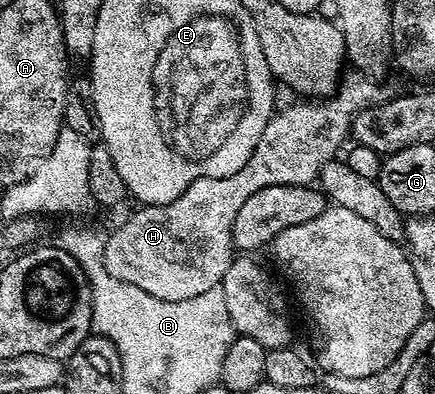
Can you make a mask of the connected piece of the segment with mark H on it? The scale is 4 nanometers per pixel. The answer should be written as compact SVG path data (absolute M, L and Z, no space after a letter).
M363 74L352 75L344 75L338 88L327 99L307 98L299 102L303 104L292 102L278 109L261 133L261 142L253 146L249 162L245 162L237 174L229 174L225 178L197 178L185 190L185 194L173 198L173 202L136 207L136 212L115 233L106 237L105 270L113 278L121 278L121 282L129 282L129 286L137 286L137 290L145 290L145 294L153 294L154 298L161 298L165 302L185 302L185 298L195 298L210 288L219 288L225 278L225 270L229 270L233 259L231 231L237 210L241 210L241 206L245 206L246 200L252 194L257 194L257 190L265 190L265 186L310 185L318 181L321 166L336 159L348 143L346 140L349 140L355 115L378 97L375 95L379 88L374 79Z

